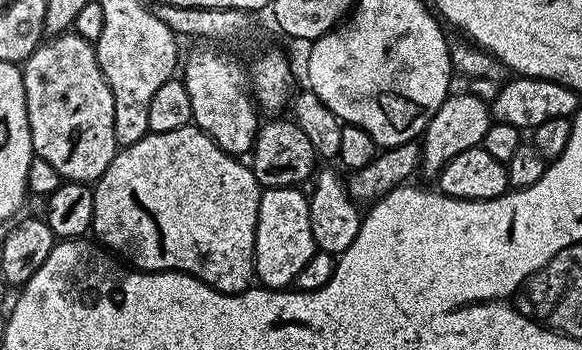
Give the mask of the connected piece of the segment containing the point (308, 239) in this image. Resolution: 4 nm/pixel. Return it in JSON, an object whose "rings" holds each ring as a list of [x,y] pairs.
{"rings":[[[299,188],[290,189],[264,189],[258,203],[258,223],[254,235],[254,277],[265,289],[287,290],[295,282],[298,271],[310,263],[312,256],[318,252],[314,243],[314,235],[310,231],[310,211],[308,210],[308,197],[300,194]]]}

